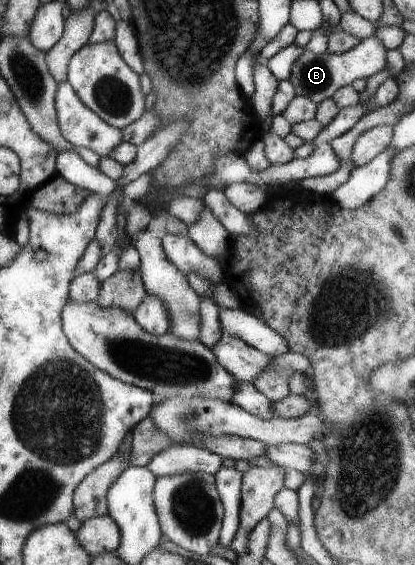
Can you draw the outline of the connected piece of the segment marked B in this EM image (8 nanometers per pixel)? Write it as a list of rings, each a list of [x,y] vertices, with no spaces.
[[[368,36],[358,40],[356,46],[342,54],[312,54],[303,48],[302,54],[292,64],[289,81],[294,88],[296,96],[308,98],[312,104],[318,105],[322,100],[331,97],[334,91],[350,85],[358,78],[369,78],[371,75],[382,71],[386,65],[386,48],[378,42],[378,38]]]

